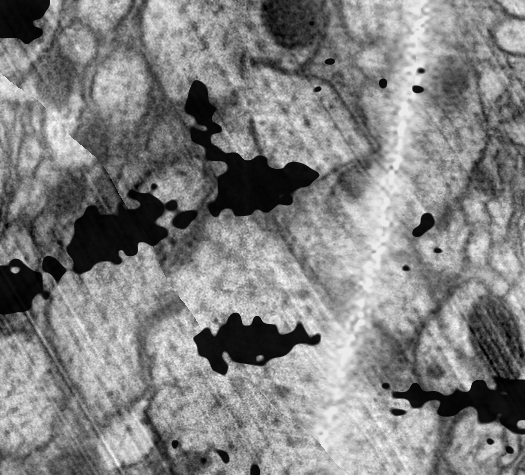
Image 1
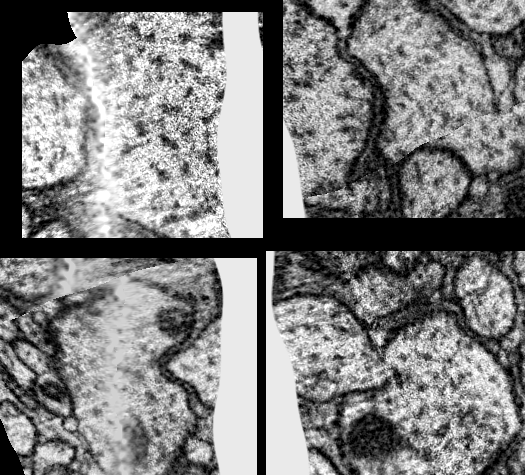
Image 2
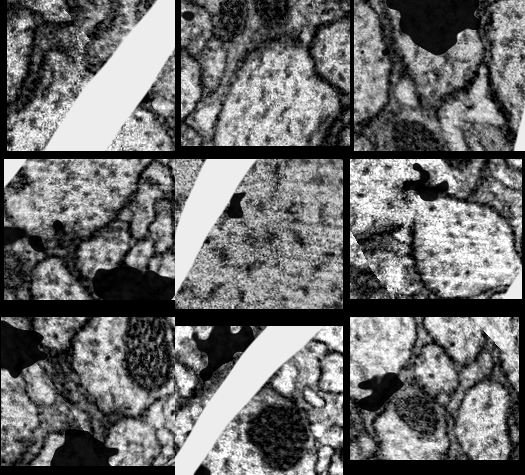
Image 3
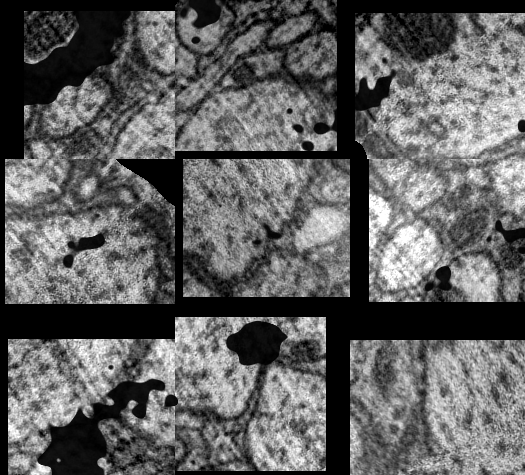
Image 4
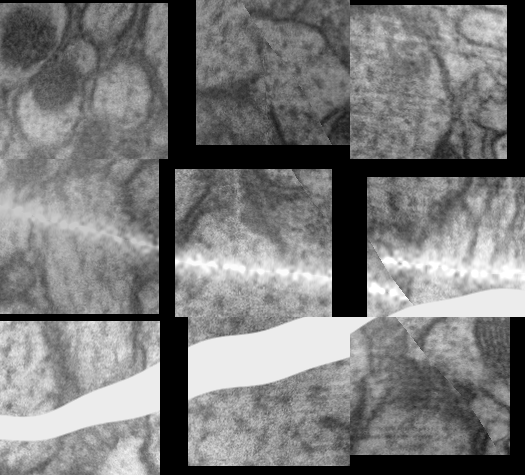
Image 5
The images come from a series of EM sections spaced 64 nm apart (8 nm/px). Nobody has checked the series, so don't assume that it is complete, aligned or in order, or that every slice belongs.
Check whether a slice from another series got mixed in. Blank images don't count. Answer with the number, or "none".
none

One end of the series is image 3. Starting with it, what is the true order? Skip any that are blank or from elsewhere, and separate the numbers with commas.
3, 2, 1, 5, 4

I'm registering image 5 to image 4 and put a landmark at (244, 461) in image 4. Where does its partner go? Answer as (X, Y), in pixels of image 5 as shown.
(297, 12)

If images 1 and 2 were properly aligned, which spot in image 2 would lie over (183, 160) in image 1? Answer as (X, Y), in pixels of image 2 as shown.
(410, 271)

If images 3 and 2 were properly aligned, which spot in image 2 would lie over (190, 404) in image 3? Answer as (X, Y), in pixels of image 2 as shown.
(178, 425)

